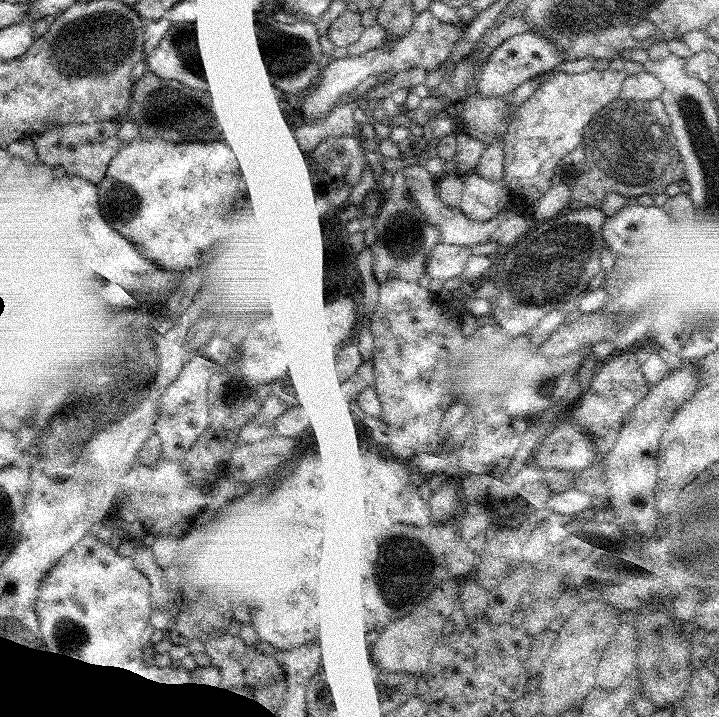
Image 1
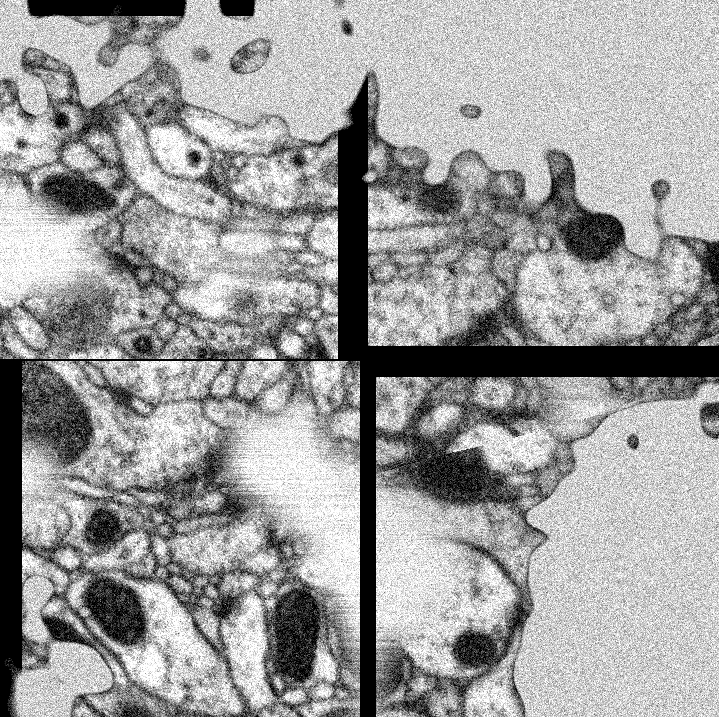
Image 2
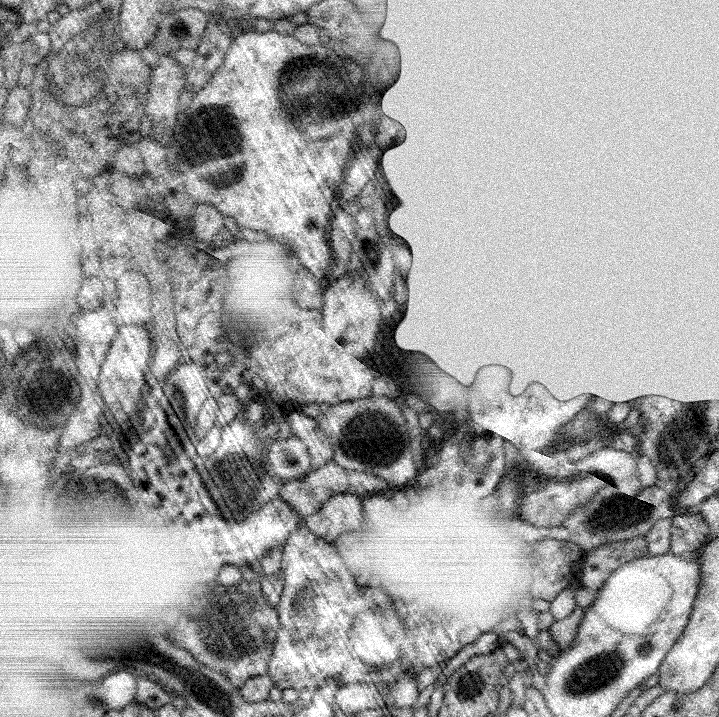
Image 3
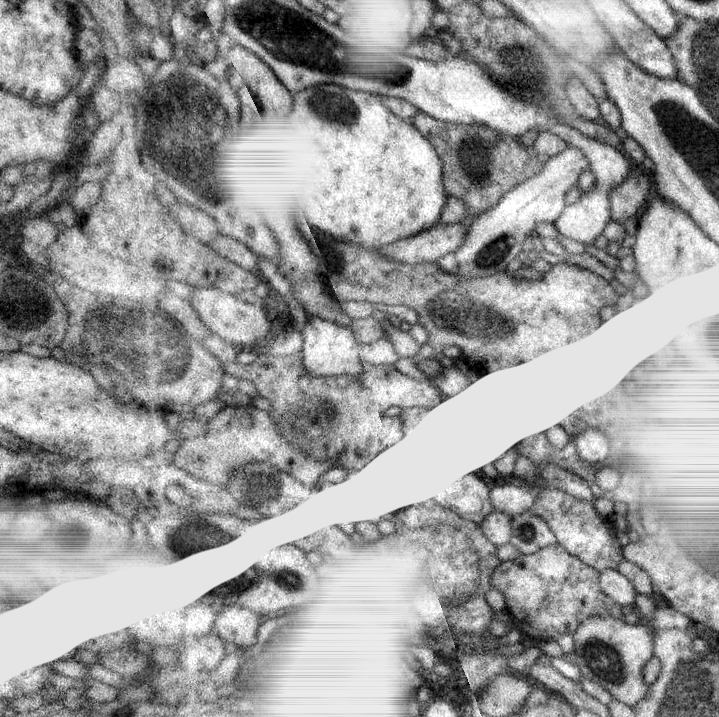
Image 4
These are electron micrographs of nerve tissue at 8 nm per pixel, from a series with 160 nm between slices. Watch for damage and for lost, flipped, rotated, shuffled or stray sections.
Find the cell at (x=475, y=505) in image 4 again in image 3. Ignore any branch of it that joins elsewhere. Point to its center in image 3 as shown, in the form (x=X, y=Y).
(x=345, y=514)

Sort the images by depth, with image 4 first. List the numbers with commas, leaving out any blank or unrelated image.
4, 2, 1, 3

